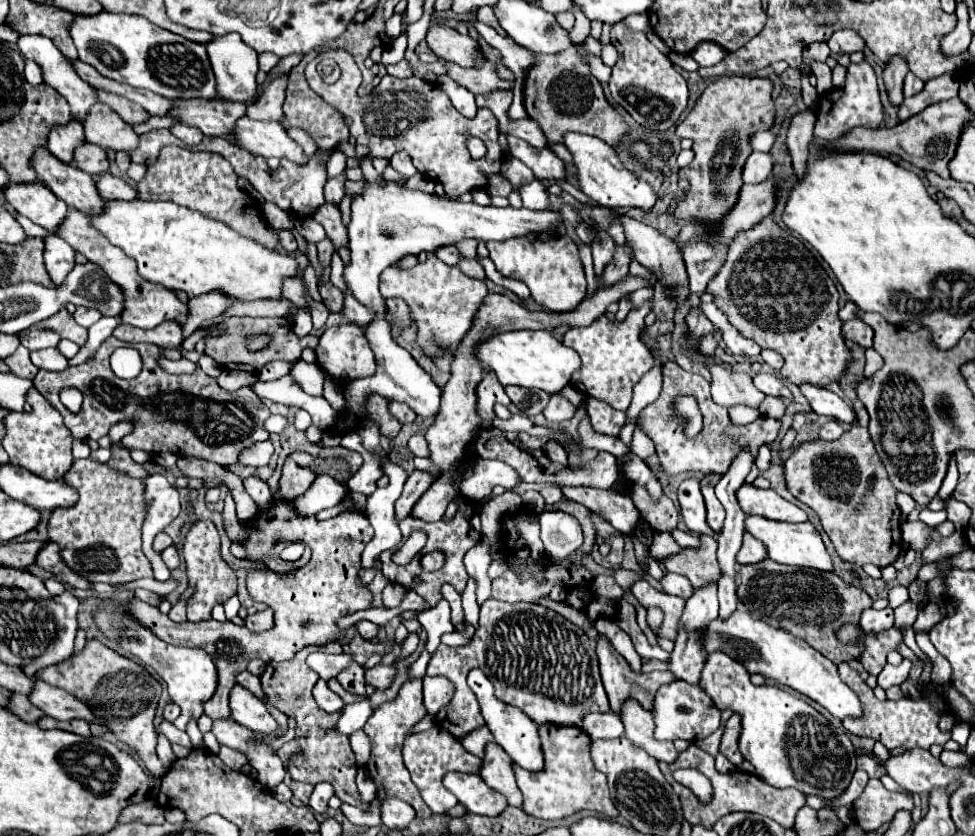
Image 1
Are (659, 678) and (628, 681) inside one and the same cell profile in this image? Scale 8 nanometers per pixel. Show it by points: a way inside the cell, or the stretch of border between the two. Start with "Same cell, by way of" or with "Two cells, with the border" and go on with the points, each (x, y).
Same cell, by way of (644, 684)

